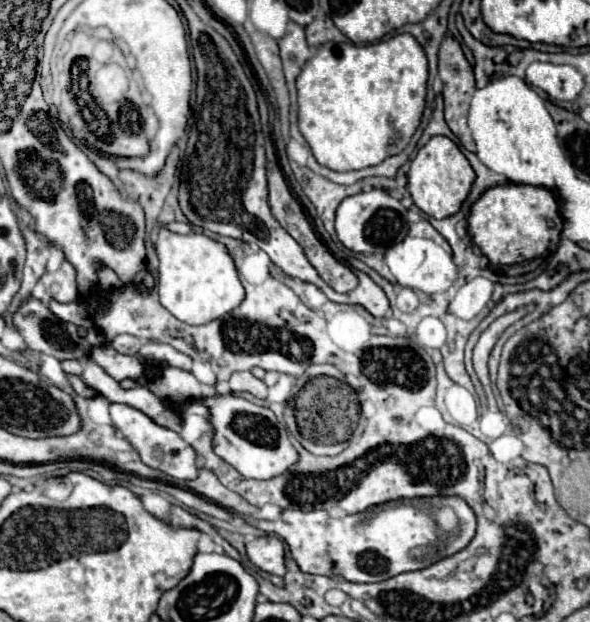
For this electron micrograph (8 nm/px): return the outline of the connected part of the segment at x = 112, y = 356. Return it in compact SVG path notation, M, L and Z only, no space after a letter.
M102 345L100 355L102 357L96 359L96 363L102 365L116 381L122 381L122 379L138 381L144 375L144 365L142 365L140 357L120 355L110 345Z

